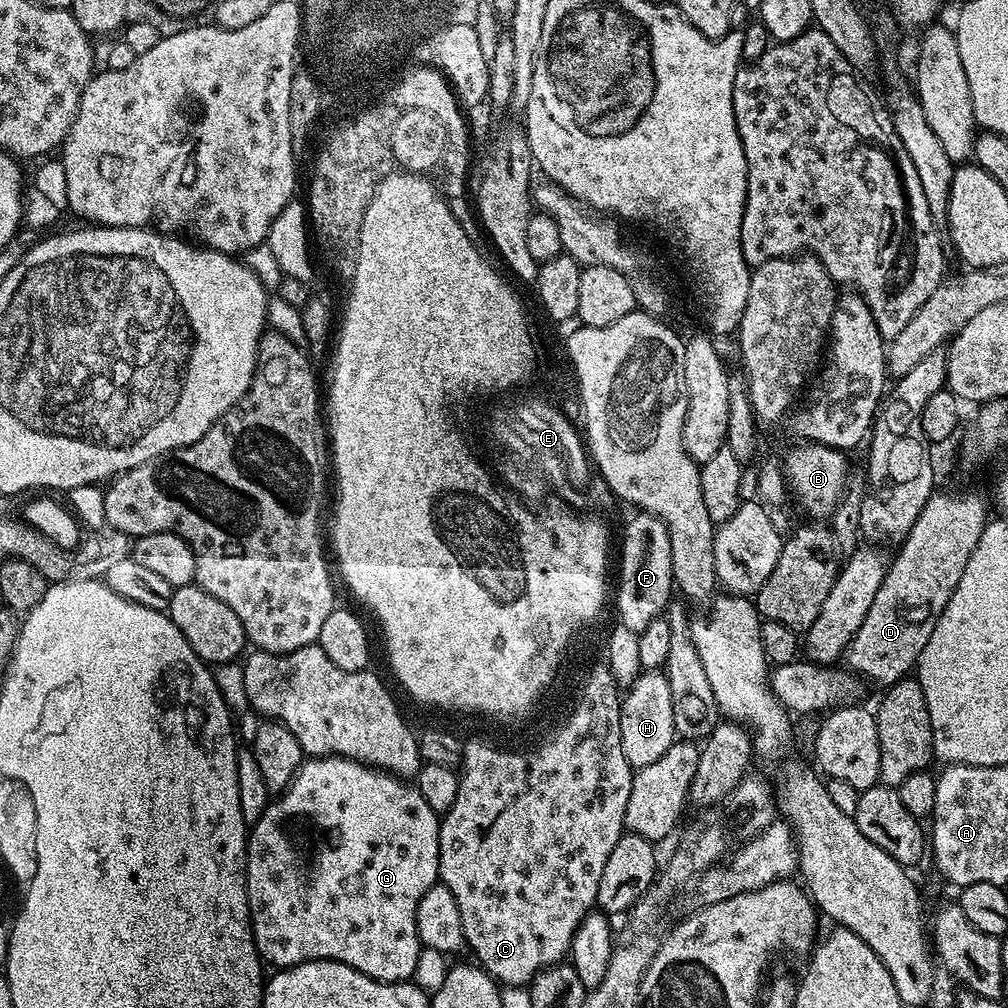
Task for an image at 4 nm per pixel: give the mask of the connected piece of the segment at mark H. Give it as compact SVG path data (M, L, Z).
M660 670L641 671L640 677L623 693L620 701L620 729L622 730L622 754L635 770L658 762L678 737L674 726L674 698L670 694L670 682Z

